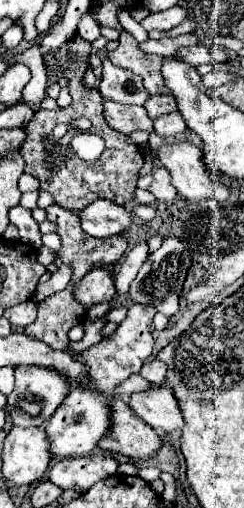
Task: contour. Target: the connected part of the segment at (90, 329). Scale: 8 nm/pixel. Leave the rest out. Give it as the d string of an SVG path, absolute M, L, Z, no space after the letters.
M105 315L101 317L101 319L95 319L95 321L91 321L91 319L86 319L84 321L85 327L85 335L79 343L69 343L69 347L67 347L67 353L69 355L75 355L75 353L79 353L79 351L85 351L91 345L98 343L103 339L102 336L102 328L106 325L107 321L105 319Z

